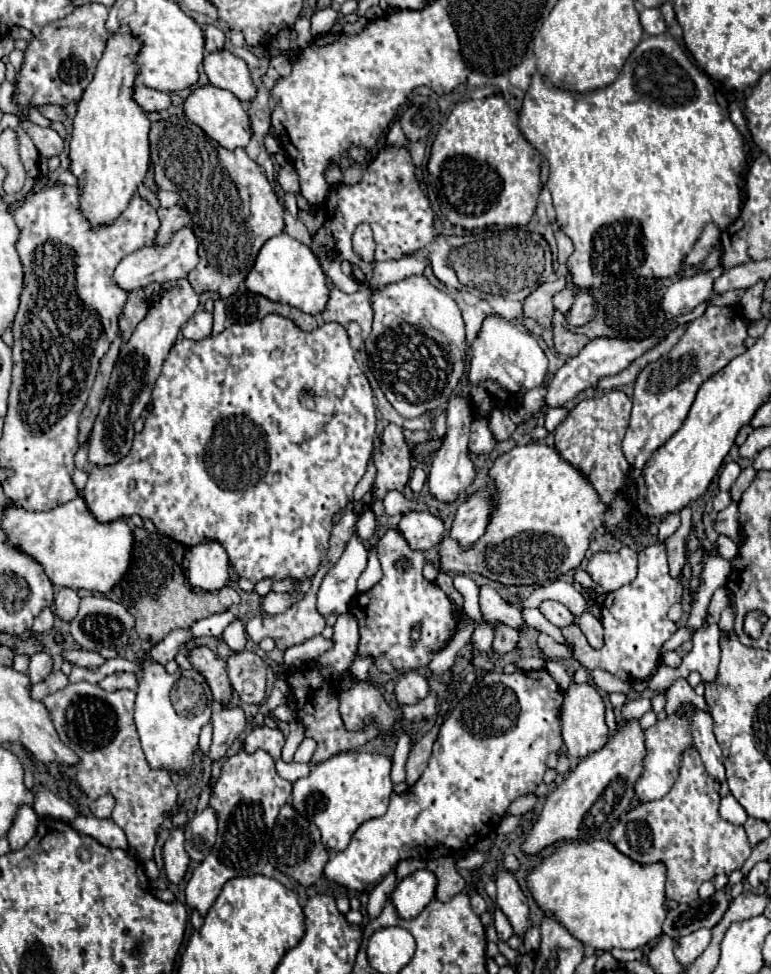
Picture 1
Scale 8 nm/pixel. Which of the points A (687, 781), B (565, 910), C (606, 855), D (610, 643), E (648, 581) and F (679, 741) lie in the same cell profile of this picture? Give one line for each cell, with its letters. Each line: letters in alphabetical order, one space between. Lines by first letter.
A
B C
D E
F

